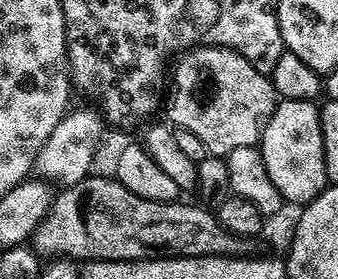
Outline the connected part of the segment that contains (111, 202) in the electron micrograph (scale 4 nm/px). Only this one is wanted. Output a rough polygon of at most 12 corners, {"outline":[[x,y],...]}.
{"outline":[[114,177],[52,197],[40,259],[242,258],[252,239],[202,205]]}

